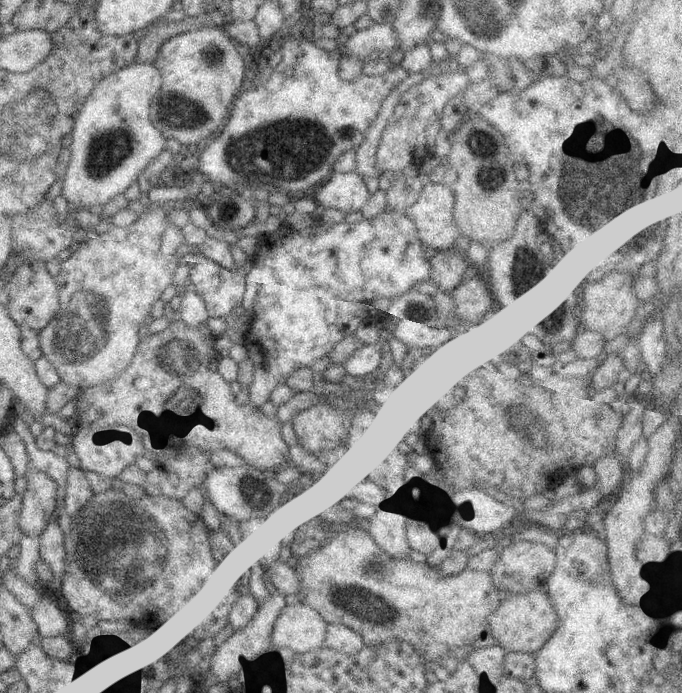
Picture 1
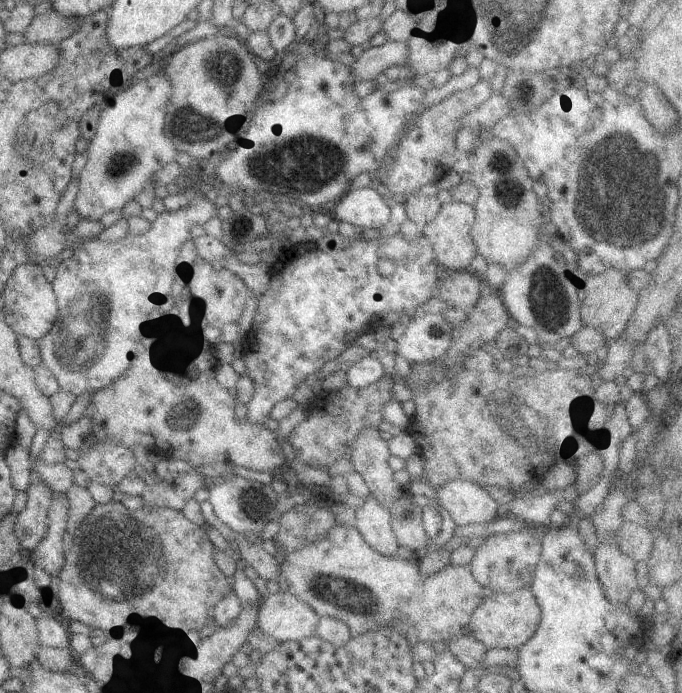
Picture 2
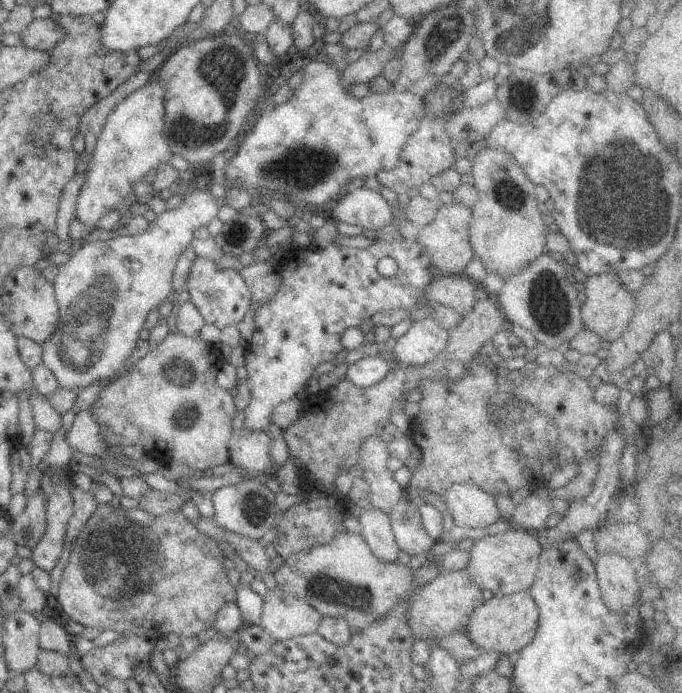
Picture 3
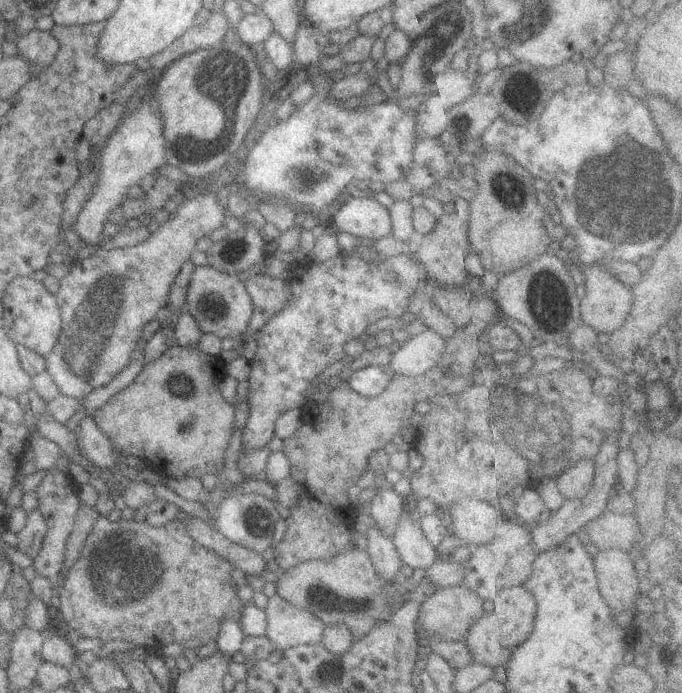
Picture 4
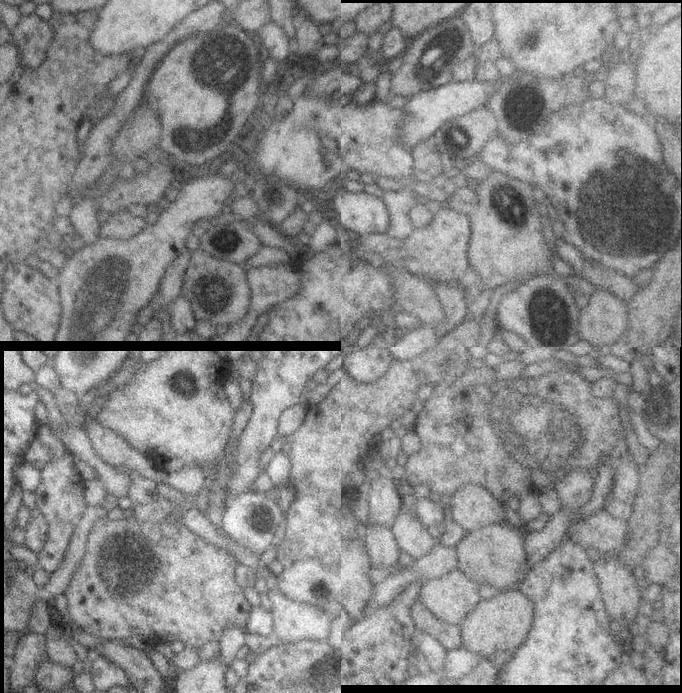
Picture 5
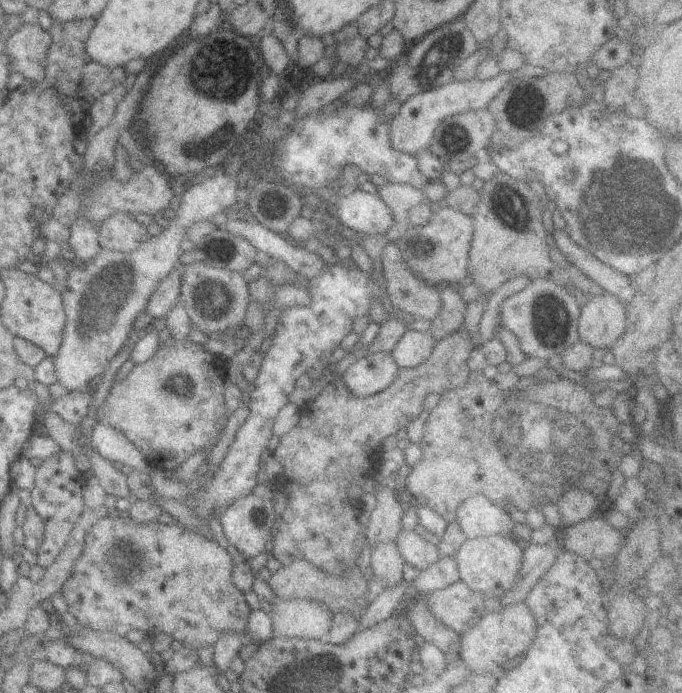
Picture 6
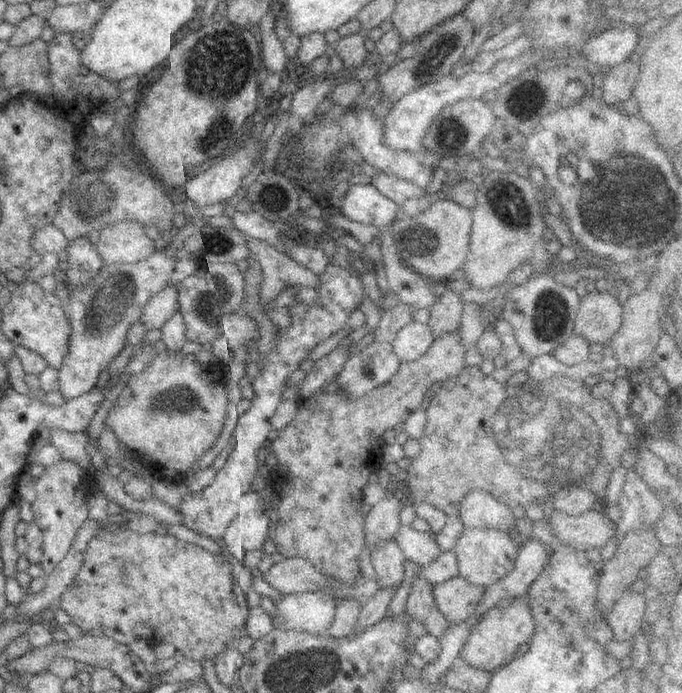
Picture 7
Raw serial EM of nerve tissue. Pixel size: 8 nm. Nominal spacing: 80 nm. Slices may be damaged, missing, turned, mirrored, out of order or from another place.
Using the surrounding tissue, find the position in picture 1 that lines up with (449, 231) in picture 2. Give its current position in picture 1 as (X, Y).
(429, 215)

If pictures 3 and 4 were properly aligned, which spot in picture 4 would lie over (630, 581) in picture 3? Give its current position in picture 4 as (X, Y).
(629, 572)

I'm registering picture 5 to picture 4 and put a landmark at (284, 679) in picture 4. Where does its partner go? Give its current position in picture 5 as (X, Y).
(287, 674)

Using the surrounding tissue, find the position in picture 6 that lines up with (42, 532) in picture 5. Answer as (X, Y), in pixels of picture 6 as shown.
(38, 528)

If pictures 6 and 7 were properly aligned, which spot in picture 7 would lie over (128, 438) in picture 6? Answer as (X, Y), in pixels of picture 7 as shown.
(129, 447)

